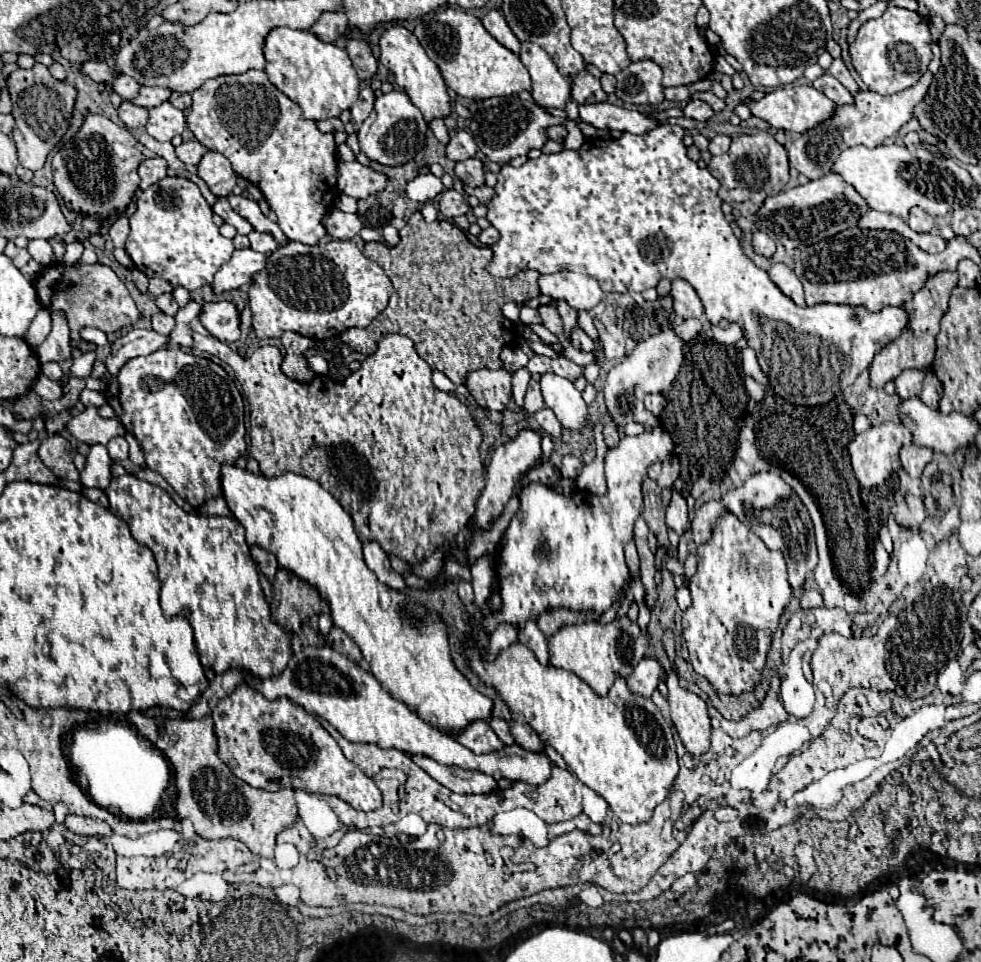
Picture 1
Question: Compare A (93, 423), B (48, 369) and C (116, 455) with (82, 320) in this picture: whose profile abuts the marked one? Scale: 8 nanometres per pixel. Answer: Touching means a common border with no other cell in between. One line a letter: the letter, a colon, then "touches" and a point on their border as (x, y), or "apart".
A: apart
B: apart
C: apart

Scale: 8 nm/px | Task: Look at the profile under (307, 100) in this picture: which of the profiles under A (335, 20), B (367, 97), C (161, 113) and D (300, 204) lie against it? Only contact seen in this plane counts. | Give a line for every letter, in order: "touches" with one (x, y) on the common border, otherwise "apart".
A: touches (320, 38)
B: touches (357, 97)
C: apart
D: touches (288, 97)

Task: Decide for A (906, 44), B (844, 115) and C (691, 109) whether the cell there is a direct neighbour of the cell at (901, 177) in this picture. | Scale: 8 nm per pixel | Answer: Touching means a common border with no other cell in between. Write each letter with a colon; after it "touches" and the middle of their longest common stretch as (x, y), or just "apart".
A: apart
B: touches (851, 147)
C: apart

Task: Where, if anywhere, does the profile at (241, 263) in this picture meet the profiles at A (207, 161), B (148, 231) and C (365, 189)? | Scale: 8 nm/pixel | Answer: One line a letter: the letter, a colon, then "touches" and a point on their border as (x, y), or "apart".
A: apart
B: touches (221, 266)
C: apart

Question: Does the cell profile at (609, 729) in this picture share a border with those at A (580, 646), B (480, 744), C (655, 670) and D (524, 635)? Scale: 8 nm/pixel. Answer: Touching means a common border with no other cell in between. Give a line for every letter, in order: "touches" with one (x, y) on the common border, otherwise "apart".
A: touches (586, 682)
B: apart
C: touches (635, 692)
D: touches (533, 652)

